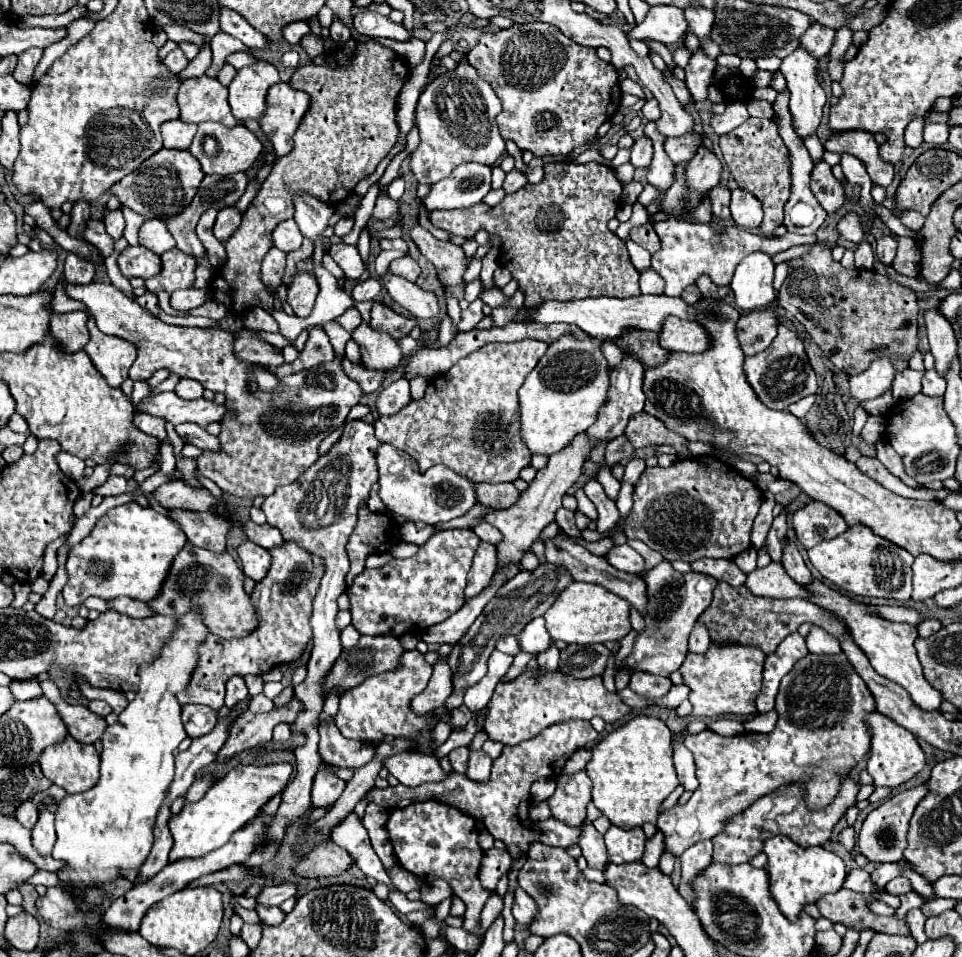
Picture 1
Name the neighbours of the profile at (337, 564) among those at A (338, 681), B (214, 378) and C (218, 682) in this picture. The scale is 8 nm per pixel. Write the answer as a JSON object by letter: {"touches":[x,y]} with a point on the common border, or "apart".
{"A":{"touches":[329,673]},"B":{"touches":[294,480]},"C":{"touches":[318,582]}}

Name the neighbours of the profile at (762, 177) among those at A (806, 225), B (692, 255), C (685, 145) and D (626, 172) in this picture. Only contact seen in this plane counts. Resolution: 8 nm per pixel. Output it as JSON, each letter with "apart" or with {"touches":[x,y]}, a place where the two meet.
{"A":{"touches":[790,171]},"B":{"touches":[763,234]},"C":"apart","D":"apart"}

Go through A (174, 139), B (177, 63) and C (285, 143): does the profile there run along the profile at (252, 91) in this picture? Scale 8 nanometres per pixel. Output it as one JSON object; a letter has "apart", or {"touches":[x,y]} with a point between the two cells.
{"A":"apart","B":"apart","C":{"touches":[266,99]}}

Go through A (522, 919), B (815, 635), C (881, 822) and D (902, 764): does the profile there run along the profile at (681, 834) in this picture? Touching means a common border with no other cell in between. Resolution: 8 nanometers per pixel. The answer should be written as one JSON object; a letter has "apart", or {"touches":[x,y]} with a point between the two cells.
{"A":"apart","B":{"touches":[825,654]},"C":"apart","D":{"touches":[867,729]}}

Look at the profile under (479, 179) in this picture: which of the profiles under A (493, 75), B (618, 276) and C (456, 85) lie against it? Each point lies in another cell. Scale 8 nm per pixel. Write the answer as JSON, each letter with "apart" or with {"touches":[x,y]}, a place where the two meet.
{"A":"apart","B":{"touches":[456,209]},"C":{"touches":[458,166]}}

